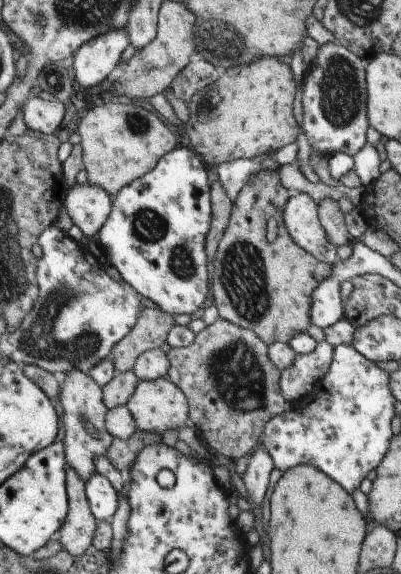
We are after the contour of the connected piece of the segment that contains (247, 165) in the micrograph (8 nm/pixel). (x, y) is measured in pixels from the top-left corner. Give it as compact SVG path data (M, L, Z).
M236 159L230 162L223 162L217 168L217 174L222 181L224 188L228 191L231 199L235 202L240 191L249 185L252 177L258 173L270 169L280 172L280 166L272 160L265 160L262 163L252 162L251 159Z

